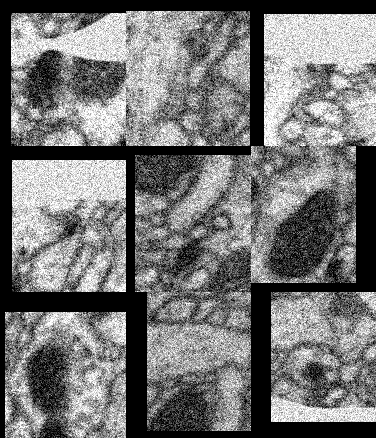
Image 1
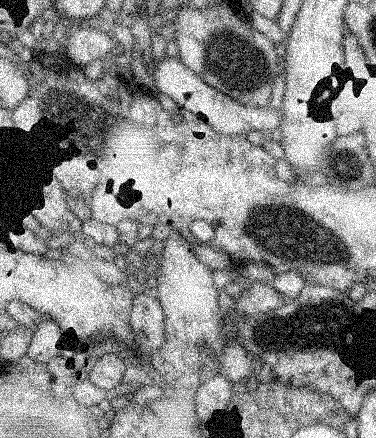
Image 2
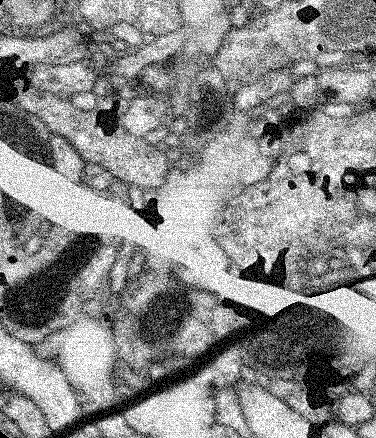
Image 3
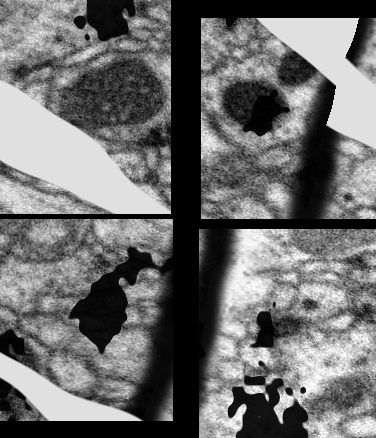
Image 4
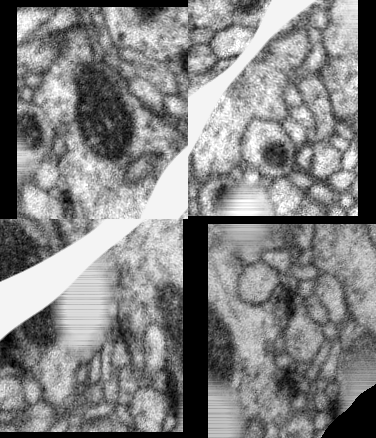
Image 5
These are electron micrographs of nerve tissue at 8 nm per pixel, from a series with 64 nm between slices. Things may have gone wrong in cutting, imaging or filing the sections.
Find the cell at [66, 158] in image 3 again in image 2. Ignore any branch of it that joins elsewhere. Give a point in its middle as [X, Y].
[214, 397]

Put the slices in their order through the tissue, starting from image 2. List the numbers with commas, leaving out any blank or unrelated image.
2, 1, 5, 4, 3

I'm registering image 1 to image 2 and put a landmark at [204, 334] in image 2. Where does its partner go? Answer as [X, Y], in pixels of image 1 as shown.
[320, 308]

